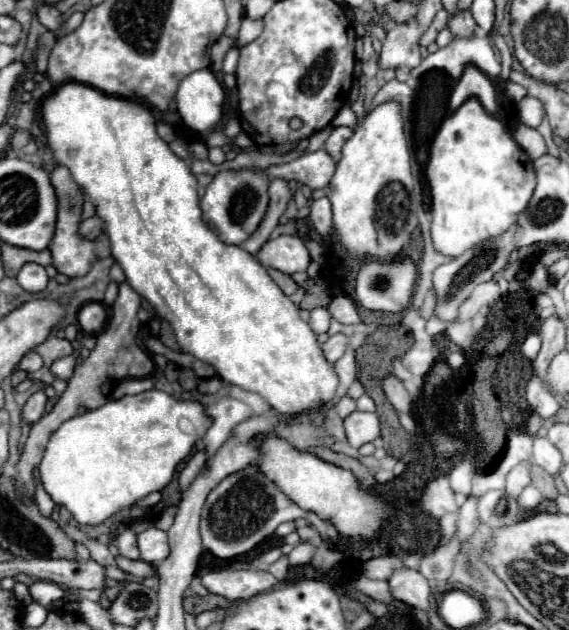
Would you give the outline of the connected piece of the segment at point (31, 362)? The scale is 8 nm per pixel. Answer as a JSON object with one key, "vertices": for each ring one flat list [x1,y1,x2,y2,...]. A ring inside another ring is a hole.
{"vertices":[[35,351,27,353,19,363,19,369,25,369,25,371,39,371,41,367,43,367,43,357]]}

